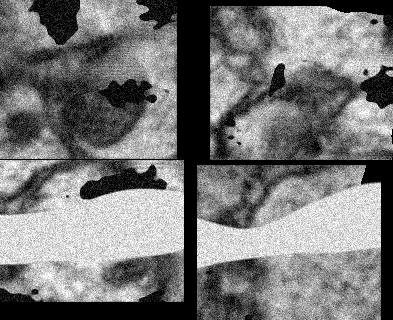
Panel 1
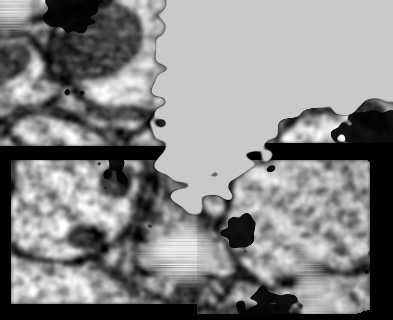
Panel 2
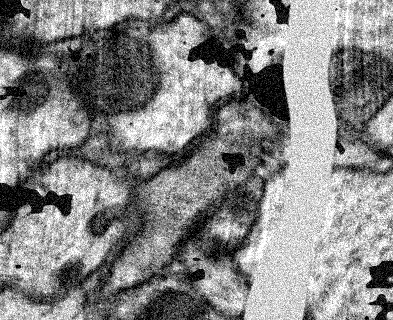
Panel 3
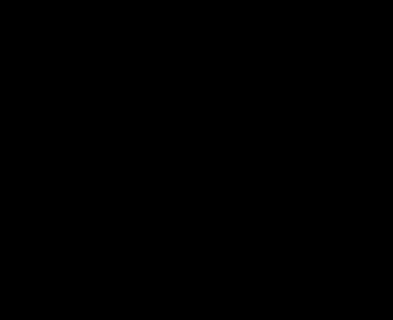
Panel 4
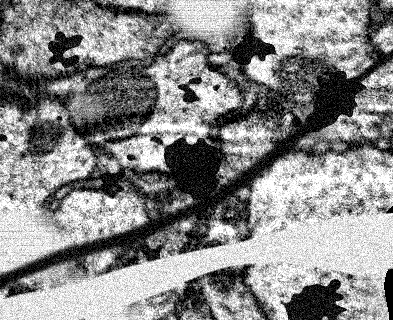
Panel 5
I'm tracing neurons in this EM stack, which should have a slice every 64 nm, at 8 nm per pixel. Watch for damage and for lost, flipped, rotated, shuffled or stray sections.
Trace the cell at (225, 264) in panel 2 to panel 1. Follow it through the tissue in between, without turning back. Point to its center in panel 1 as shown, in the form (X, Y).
(231, 315)

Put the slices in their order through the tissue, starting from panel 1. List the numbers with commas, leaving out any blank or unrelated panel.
1, 5, 3, 2

